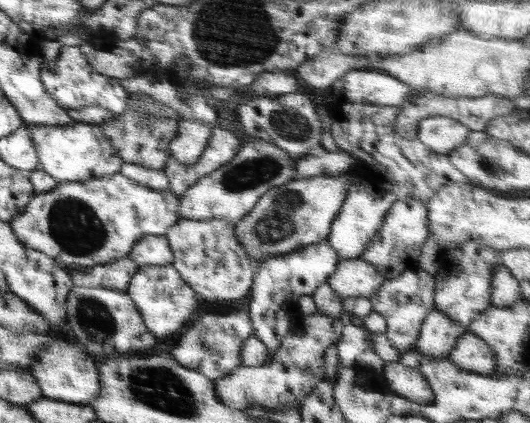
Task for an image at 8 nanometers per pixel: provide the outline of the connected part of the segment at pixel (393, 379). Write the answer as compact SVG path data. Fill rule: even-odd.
M385 361L382 374L384 380L386 379L388 382L388 391L401 395L414 403L427 404L433 400L432 388L418 369L412 366L402 365L399 361Z

